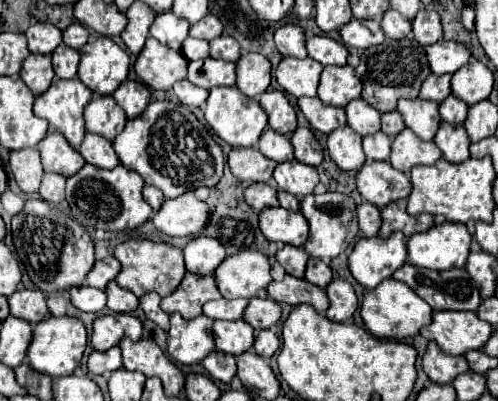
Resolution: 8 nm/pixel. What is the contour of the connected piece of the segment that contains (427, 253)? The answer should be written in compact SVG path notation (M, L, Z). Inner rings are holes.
M444 221L408 239L408 263L434 271L464 267L470 253L470 241L472 237L466 225Z

